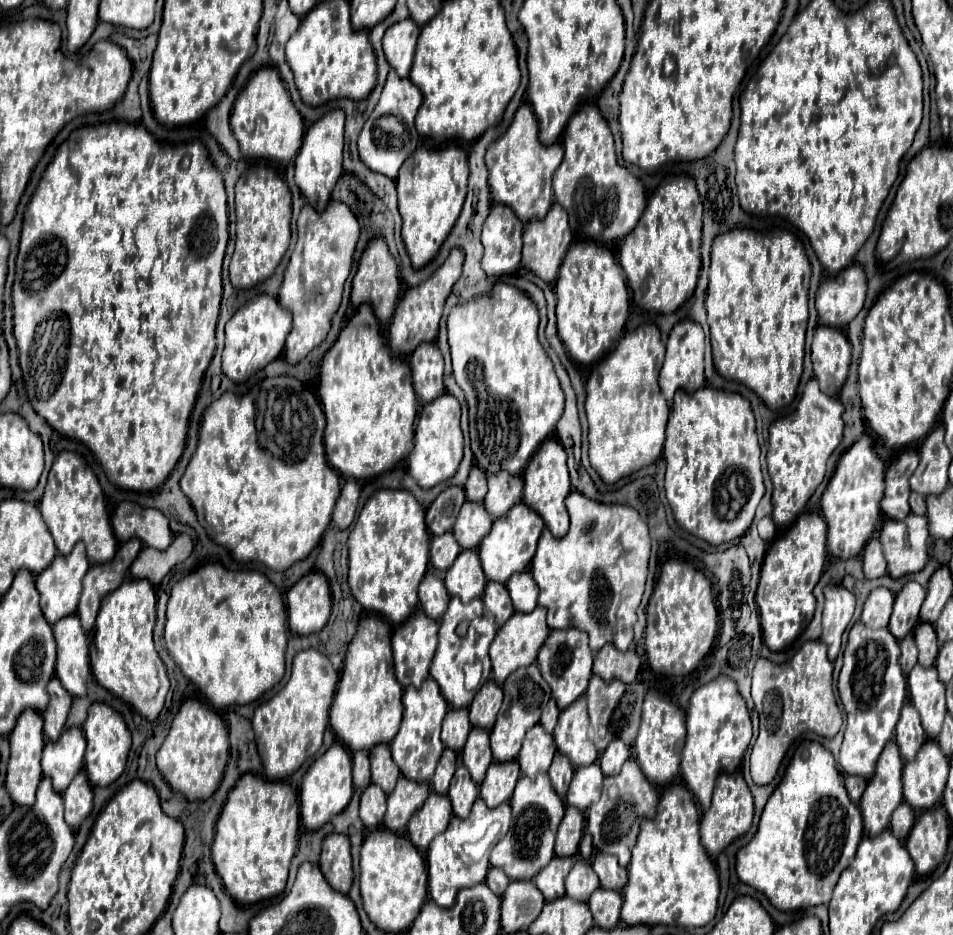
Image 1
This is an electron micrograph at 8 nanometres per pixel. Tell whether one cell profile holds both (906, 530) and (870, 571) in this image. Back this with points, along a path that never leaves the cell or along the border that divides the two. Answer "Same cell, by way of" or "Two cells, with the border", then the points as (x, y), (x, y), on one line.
Two cells, with the border (878, 530), (879, 537), (884, 549), (884, 554), (886, 555), (886, 560), (888, 561), (887, 575)

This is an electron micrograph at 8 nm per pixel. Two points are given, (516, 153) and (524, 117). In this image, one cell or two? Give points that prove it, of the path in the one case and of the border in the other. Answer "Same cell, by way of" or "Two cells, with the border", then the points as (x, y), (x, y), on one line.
Same cell, by way of (514, 147)

